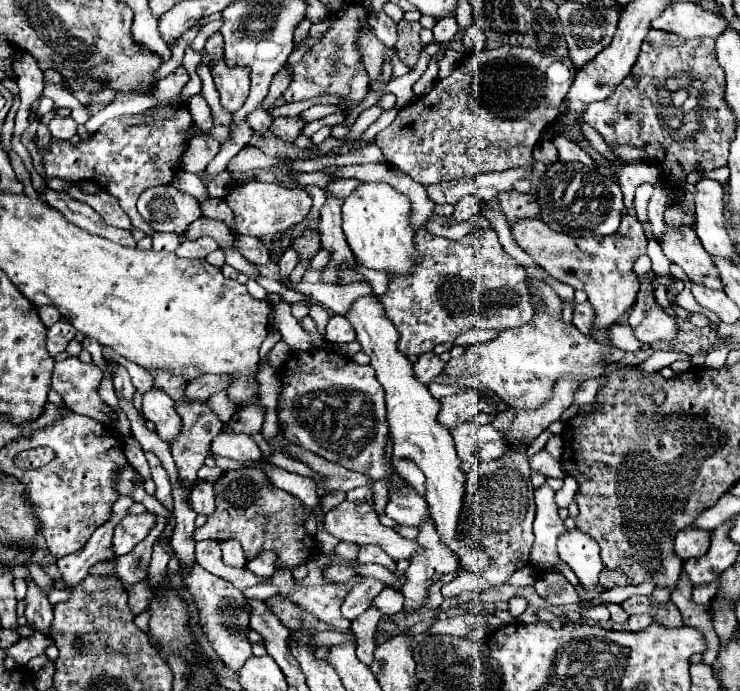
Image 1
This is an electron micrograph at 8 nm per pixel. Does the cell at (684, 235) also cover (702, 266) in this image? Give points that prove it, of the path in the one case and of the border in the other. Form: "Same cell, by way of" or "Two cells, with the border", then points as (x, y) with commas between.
Same cell, by way of (691, 250)

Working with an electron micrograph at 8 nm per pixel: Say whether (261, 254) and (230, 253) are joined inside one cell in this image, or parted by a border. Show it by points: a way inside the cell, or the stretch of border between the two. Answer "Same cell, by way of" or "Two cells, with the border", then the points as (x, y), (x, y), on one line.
Two cells, with the border (233, 247), (237, 248), (251, 264), (259, 268)

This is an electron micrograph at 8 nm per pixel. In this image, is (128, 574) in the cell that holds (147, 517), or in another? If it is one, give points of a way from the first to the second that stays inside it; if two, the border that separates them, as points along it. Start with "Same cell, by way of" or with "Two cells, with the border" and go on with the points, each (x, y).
Two cells, with the border (115, 556), (122, 557), (123, 554), (131, 553), (131, 550), (139, 542), (142, 542), (147, 537), (147, 534), (157, 525), (157, 516)

